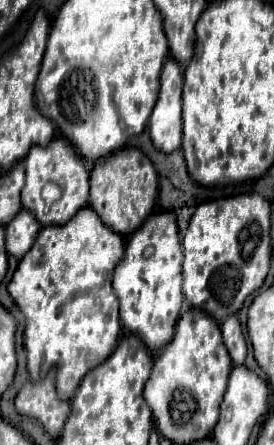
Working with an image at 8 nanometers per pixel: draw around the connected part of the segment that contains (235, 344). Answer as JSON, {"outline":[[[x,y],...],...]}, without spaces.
{"outline":[[[235,314],[227,316],[221,322],[221,332],[223,332],[223,342],[229,350],[229,356],[231,356],[233,364],[243,364],[245,354],[247,354],[247,346],[245,346],[245,338],[241,334],[241,324],[239,324]]]}

